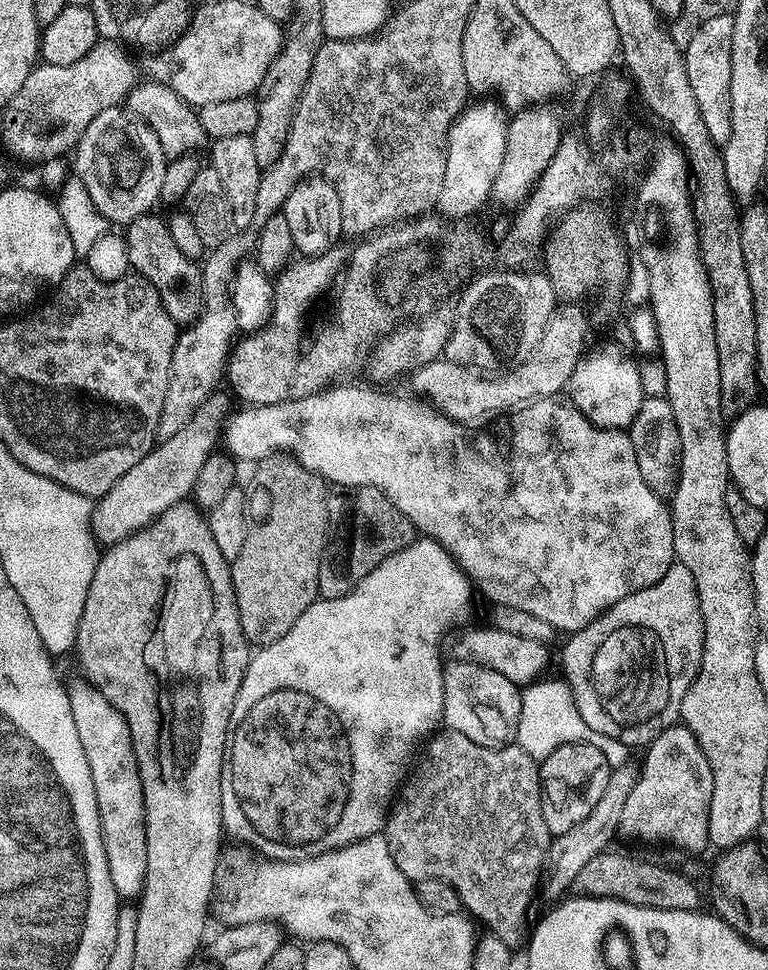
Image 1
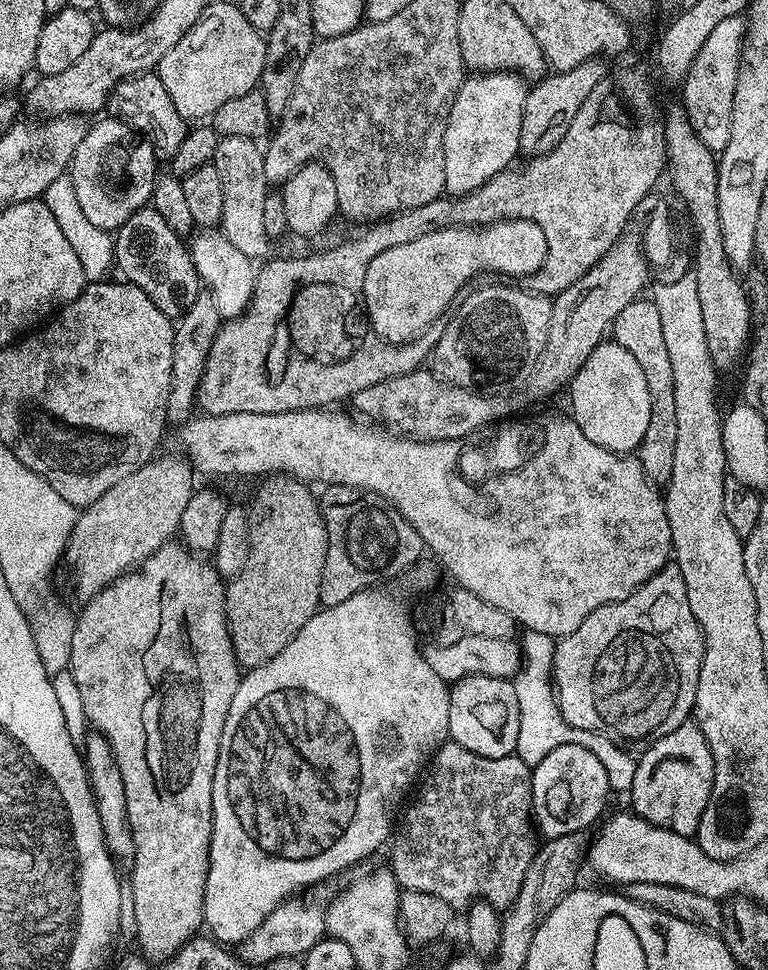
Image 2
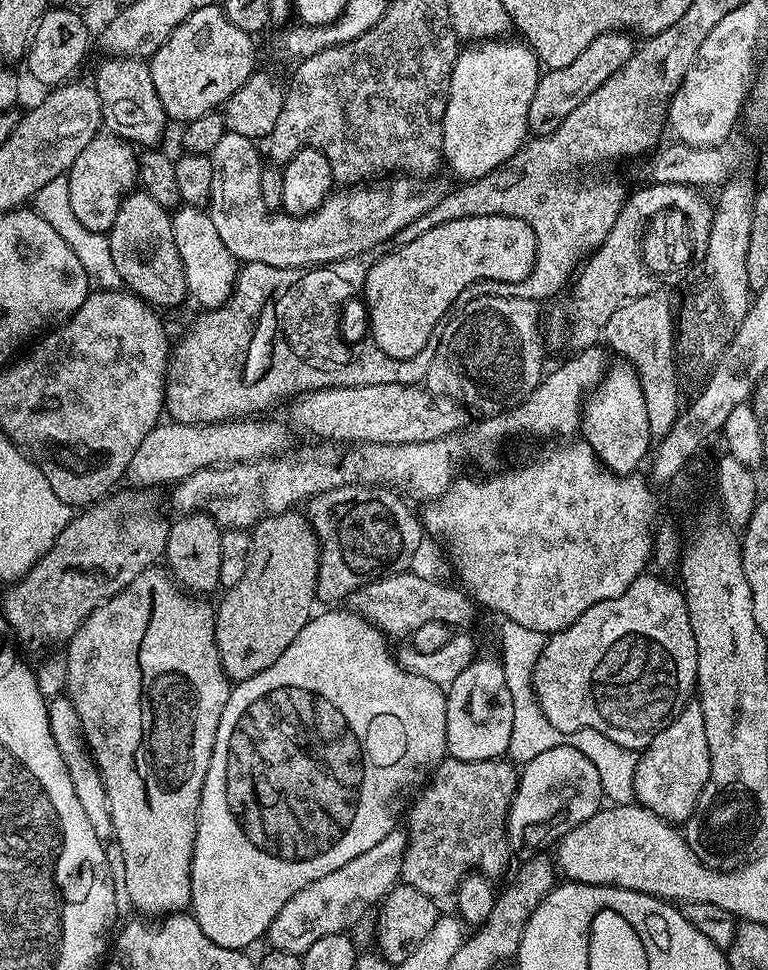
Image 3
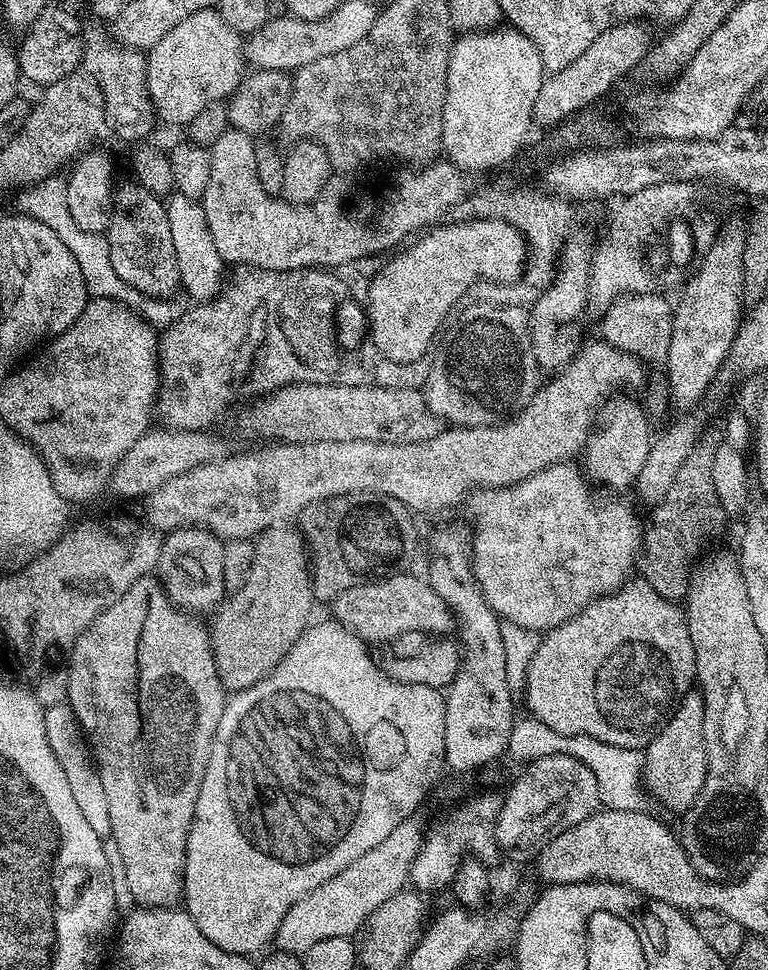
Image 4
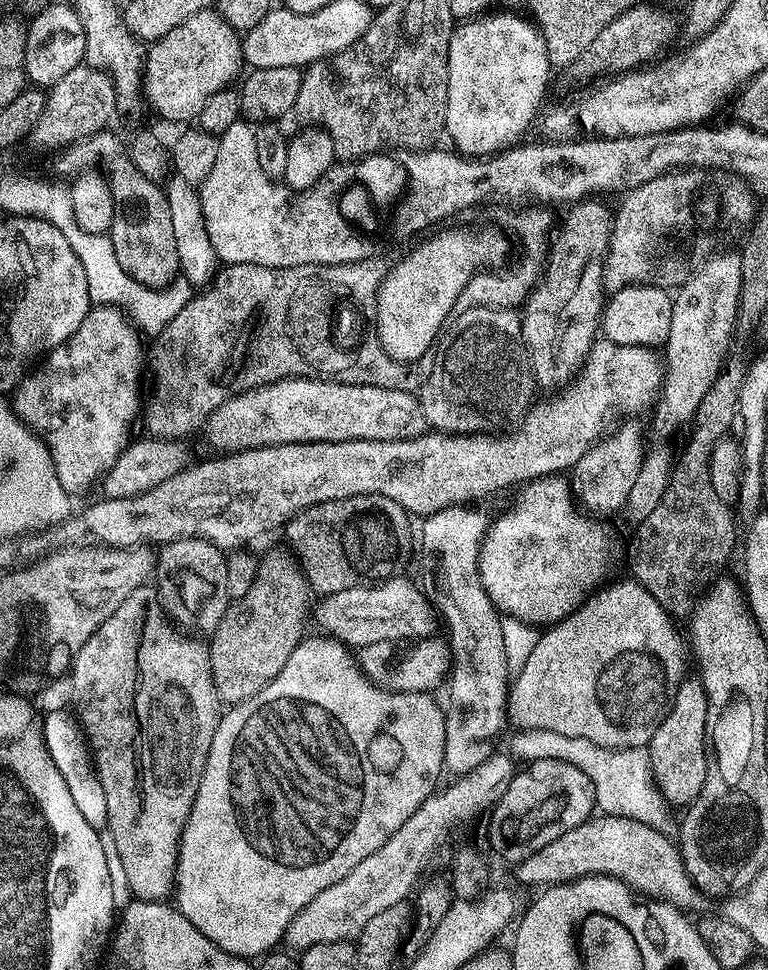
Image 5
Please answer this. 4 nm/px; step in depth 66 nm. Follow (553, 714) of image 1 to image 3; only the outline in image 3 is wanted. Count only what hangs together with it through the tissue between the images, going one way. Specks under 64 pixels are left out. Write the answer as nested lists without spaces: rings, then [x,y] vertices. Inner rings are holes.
[[[501,619],[499,623],[500,648],[504,651],[502,663],[506,674],[506,686],[510,686],[510,702],[514,702],[514,727],[510,729],[510,746],[506,753],[507,759],[517,766],[523,766],[529,764],[534,758],[538,758],[538,754],[542,754],[542,750],[550,750],[554,746],[569,744],[578,750],[582,750],[582,754],[586,754],[586,758],[590,758],[590,762],[594,762],[594,770],[598,770],[598,778],[602,782],[604,796],[607,799],[610,798],[609,801],[612,804],[633,803],[636,795],[634,774],[636,773],[637,753],[626,746],[618,746],[618,742],[610,742],[610,738],[606,738],[606,734],[598,734],[589,728],[580,728],[576,732],[559,732],[554,726],[550,726],[546,714],[540,709],[540,703],[532,685],[532,666],[536,663],[536,659],[540,657],[540,649],[543,648],[546,639],[545,633],[538,630],[530,630],[527,626],[522,626],[513,620]]]

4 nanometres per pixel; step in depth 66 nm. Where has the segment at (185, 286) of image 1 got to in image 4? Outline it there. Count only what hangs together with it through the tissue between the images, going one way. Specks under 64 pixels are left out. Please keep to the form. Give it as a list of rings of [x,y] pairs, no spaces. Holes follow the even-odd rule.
[[[139,182],[115,189],[114,207],[111,210],[110,241],[114,270],[128,286],[145,297],[172,298],[181,291],[178,254],[174,254],[174,238],[170,238],[168,209],[161,197],[155,196]]]

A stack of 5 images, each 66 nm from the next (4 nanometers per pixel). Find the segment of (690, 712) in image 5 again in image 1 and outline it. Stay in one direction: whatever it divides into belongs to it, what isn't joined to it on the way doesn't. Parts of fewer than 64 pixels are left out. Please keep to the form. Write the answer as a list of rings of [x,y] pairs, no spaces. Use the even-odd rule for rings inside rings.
[[[673,726],[658,734],[644,754],[644,765],[639,765],[634,790],[630,790],[630,798],[626,798],[626,807],[622,809],[621,829],[640,840],[669,840],[690,852],[707,849],[714,774],[710,762],[706,762],[706,754],[702,754],[702,746],[691,730]]]

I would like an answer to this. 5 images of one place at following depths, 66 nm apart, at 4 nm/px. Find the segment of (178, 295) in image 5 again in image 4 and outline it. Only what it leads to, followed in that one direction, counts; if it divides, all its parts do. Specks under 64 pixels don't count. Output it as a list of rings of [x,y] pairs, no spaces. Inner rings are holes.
[[[48,192],[48,208],[44,208],[44,204],[40,204],[40,208],[36,208],[36,200],[28,200],[28,208],[32,208],[32,217],[35,220],[42,222],[44,225],[50,226],[52,230],[64,243],[67,249],[74,254],[79,268],[82,270],[84,281],[87,284],[89,295],[94,298],[108,297],[111,300],[122,301],[129,307],[137,308],[143,318],[155,328],[165,328],[169,324],[173,324],[183,315],[183,307],[176,304],[176,300],[172,298],[161,297],[143,297],[141,300],[136,300],[138,291],[128,286],[118,276],[114,270],[111,241],[103,234],[86,232],[78,227],[76,221],[68,220],[70,212],[64,212],[64,204],[68,202],[68,192],[64,194],[64,200],[60,200],[60,192]]]

